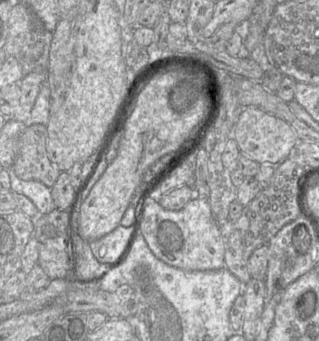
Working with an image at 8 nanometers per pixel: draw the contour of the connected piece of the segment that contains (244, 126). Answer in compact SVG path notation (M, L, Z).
M242 107L232 132L242 154L259 164L280 164L288 158L299 141L295 131L284 120L259 108Z

